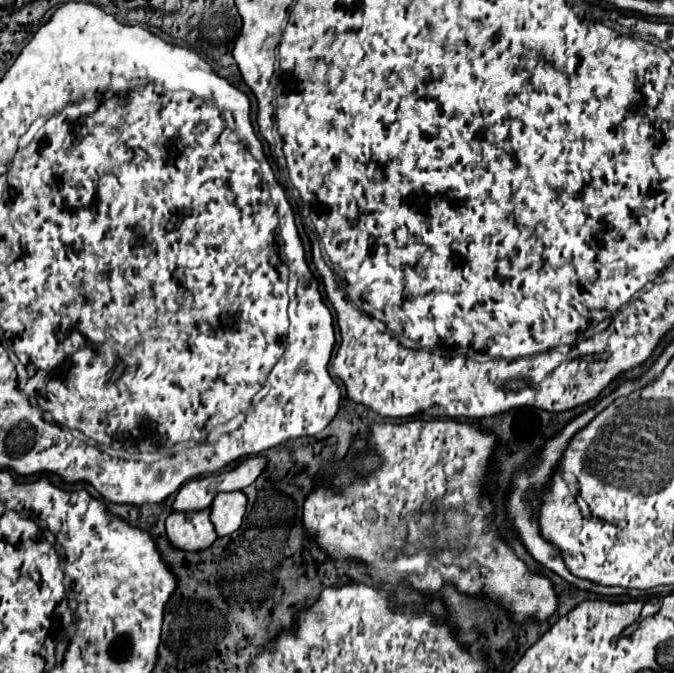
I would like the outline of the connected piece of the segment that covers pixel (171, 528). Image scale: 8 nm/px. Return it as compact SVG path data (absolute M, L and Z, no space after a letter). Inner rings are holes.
M209 508L199 512L171 512L165 528L171 544L187 552L209 548L217 538L217 532L209 518Z

